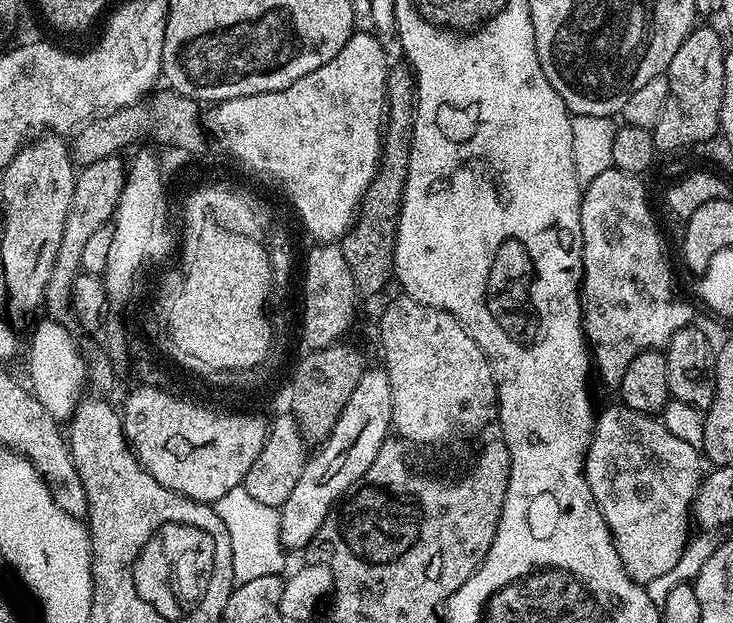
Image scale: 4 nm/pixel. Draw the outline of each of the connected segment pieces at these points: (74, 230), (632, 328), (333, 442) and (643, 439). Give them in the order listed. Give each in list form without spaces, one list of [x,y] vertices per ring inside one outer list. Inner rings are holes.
[[[119,155],[107,156],[93,164],[83,165],[76,173],[74,196],[70,198],[70,210],[66,214],[66,230],[62,234],[62,246],[58,246],[58,258],[54,262],[54,270],[50,274],[50,282],[46,286],[44,304],[48,308],[47,315],[52,318],[64,318],[72,307],[72,283],[81,271],[80,259],[82,246],[86,246],[86,238],[94,234],[94,230],[105,227],[115,217],[116,208],[120,204],[120,195],[124,189],[126,164]]]
[[[611,167],[594,178],[580,197],[584,280],[580,283],[580,309],[584,323],[584,339],[592,354],[595,375],[606,383],[618,386],[626,374],[626,366],[643,352],[667,349],[678,330],[693,323],[692,308],[676,293],[672,285],[672,268],[664,253],[664,240],[656,229],[648,192],[639,175],[624,173]]]
[[[383,366],[365,367],[362,378],[358,378],[358,386],[354,386],[354,394],[350,394],[350,402],[338,414],[338,422],[334,422],[328,439],[309,455],[302,478],[294,485],[290,498],[280,507],[280,537],[285,549],[307,549],[312,543],[314,534],[318,534],[318,526],[330,514],[333,504],[347,493],[348,487],[378,458],[378,450],[389,439],[392,428],[392,403],[390,402],[390,378]]]
[[[623,406],[608,408],[597,415],[592,441],[584,459],[584,477],[602,518],[606,518],[606,526],[612,531],[628,576],[641,586],[647,586],[651,580],[671,570],[688,546],[692,503],[702,479],[700,460],[702,464],[698,448],[670,434],[670,430],[655,415]]]

